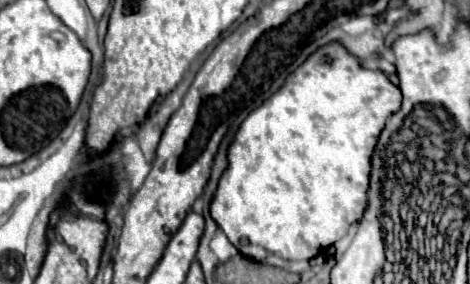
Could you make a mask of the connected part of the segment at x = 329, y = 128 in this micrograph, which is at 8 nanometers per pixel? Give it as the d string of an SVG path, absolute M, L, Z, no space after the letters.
M330 43L322 49L316 50L311 54L296 71L292 71L284 85L272 95L268 97L260 107L256 107L254 111L248 113L248 117L240 123L238 131L234 133L234 141L228 147L228 167L222 173L216 193L212 197L210 203L210 215L212 219L218 223L218 227L224 231L224 235L230 239L230 243L244 255L260 261L266 255L276 255L288 261L300 261L300 259L312 259L316 257L322 249L330 247L334 241L338 241L340 237L344 237L348 233L348 227L360 219L360 213L366 207L366 191L368 191L368 177L370 177L370 157L374 151L374 145L378 141L380 131L386 125L386 119L400 109L402 103L402 95L400 89L390 83L390 79L380 71L380 69L366 69L358 59L354 59L354 55L350 55L350 51L346 51L346 47L342 47L342 43Z

